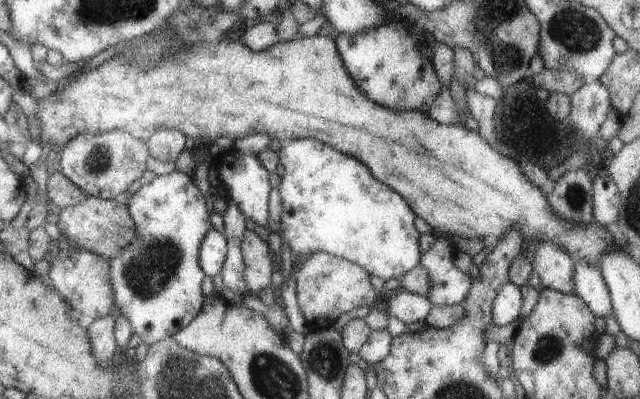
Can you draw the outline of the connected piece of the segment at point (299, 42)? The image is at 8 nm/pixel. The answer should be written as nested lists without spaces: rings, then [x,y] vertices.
[[[313,35],[311,37],[300,37],[299,39],[275,42],[270,45],[270,48],[265,48],[261,51],[251,51],[246,45],[238,41],[224,42],[224,40],[218,40],[218,42],[194,42],[192,46],[176,52],[176,54],[165,55],[168,60],[166,62],[159,62],[158,66],[154,70],[142,70],[138,71],[137,67],[130,65],[127,59],[123,58],[120,53],[118,56],[102,62],[98,68],[86,70],[86,72],[78,73],[78,76],[71,82],[68,82],[68,86],[60,88],[56,91],[51,92],[48,96],[36,100],[37,107],[34,112],[33,121],[28,121],[28,128],[31,132],[32,138],[39,141],[40,147],[45,151],[40,153],[40,157],[36,162],[45,164],[44,161],[46,151],[49,149],[61,148],[65,142],[71,140],[80,133],[94,133],[102,134],[111,130],[121,130],[125,133],[131,134],[133,137],[140,137],[145,134],[151,134],[158,129],[174,129],[181,132],[185,137],[192,137],[197,143],[200,143],[198,138],[202,138],[203,143],[210,143],[216,138],[230,136],[232,139],[242,138],[244,136],[250,136],[250,134],[266,134],[268,138],[276,138],[276,140],[288,140],[290,138],[310,138],[310,140],[318,140],[322,144],[328,144],[332,146],[334,150],[342,152],[342,154],[348,154],[348,156],[354,156],[356,160],[360,160],[364,166],[368,166],[368,170],[372,172],[372,176],[376,180],[380,180],[382,184],[386,184],[390,190],[394,190],[396,194],[400,194],[404,199],[404,202],[408,205],[408,208],[412,209],[412,212],[422,218],[428,226],[432,229],[434,234],[440,236],[447,236],[448,238],[460,237],[467,239],[480,239],[482,240],[485,236],[492,236],[492,238],[502,238],[506,231],[511,227],[517,227],[523,238],[534,238],[539,241],[550,241],[552,244],[559,246],[562,250],[565,250],[574,260],[578,259],[586,264],[597,267],[599,264],[600,257],[610,251],[614,246],[620,246],[614,238],[602,229],[598,229],[596,225],[591,222],[588,225],[577,225],[572,224],[560,217],[557,217],[552,210],[549,209],[549,204],[546,196],[540,192],[537,186],[534,186],[529,180],[526,180],[526,176],[520,172],[518,164],[510,158],[504,158],[500,152],[498,152],[490,143],[487,143],[476,131],[471,131],[462,125],[455,124],[440,124],[430,120],[427,115],[419,113],[418,111],[396,111],[388,110],[388,108],[382,108],[382,106],[376,106],[372,102],[368,102],[352,84],[352,80],[348,78],[344,65],[338,56],[334,41],[330,37]]]

